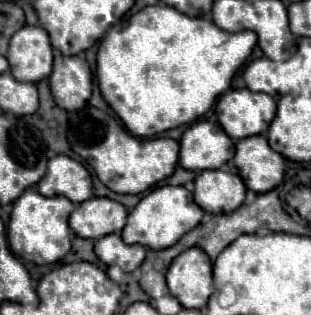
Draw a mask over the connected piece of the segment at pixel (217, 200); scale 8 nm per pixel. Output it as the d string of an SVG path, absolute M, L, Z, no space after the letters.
M201 171L195 179L195 203L207 213L231 213L245 201L245 185L229 171Z

